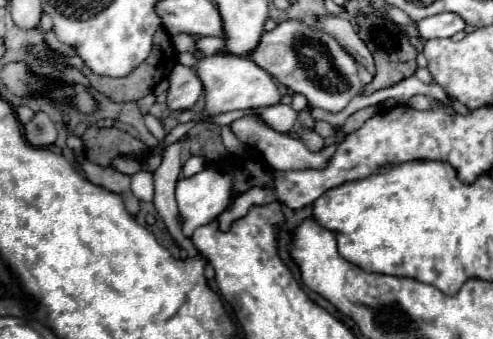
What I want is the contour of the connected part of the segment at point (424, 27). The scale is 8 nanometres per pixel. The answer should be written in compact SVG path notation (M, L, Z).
M440 13L434 17L428 17L418 23L422 39L434 39L434 37L454 37L458 31L464 31L466 21L456 13Z

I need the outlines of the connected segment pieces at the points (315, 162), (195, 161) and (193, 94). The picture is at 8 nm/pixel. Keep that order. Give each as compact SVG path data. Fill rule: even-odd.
M252 115L234 121L230 127L232 127L232 131L236 133L236 137L242 143L248 143L248 145L256 147L262 153L262 157L268 161L268 165L272 169L276 169L276 171L288 171L288 169L324 169L328 165L328 161L332 159L334 151L336 151L336 147L332 145L332 147L324 147L318 153L312 153L312 151L306 149L306 145L300 139L294 139L290 135L284 135L284 133L278 133L278 131L266 127L264 123L260 123Z
M190 157L182 169L182 177L184 179L190 179L192 175L200 173L202 169L206 169L206 159L204 157Z
M182 63L174 65L174 69L168 75L168 83L168 107L172 111L190 109L202 93L202 81L196 75L196 69Z

